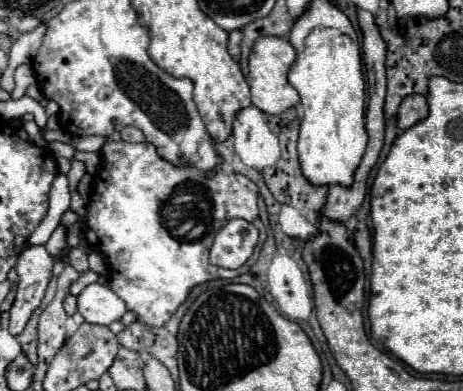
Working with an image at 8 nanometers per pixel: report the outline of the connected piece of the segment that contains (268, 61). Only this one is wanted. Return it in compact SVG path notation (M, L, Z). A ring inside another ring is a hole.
M261 36L255 40L249 54L249 88L251 88L251 104L263 110L265 114L281 114L287 108L299 102L297 90L287 82L287 70L295 60L295 48L287 38L279 36Z

